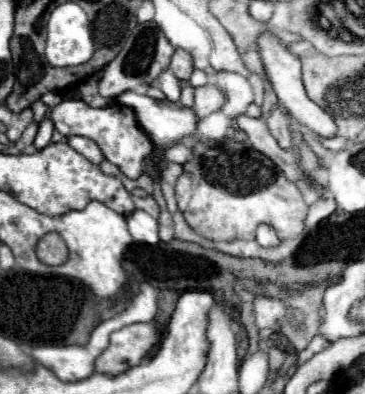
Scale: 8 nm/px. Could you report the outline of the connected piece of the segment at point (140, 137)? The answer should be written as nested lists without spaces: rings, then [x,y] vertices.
[[[82,101],[82,135],[96,141],[104,153],[104,157],[130,179],[136,179],[140,173],[144,173],[144,159],[152,155],[152,143],[146,137],[146,133],[136,125],[132,109],[126,109],[122,105],[108,105],[108,107],[90,107]]]

